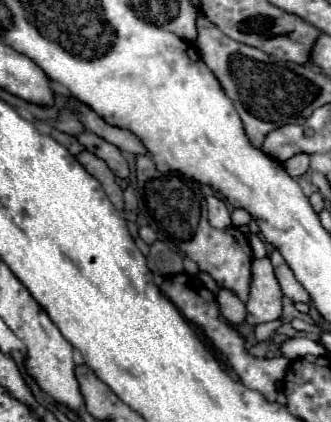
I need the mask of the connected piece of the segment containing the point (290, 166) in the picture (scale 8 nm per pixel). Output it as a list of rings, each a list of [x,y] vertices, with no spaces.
[[[298,153],[298,155],[290,157],[290,159],[284,163],[286,173],[292,175],[292,177],[304,175],[304,173],[308,171],[308,167],[310,167],[310,155],[306,155],[306,153]]]

